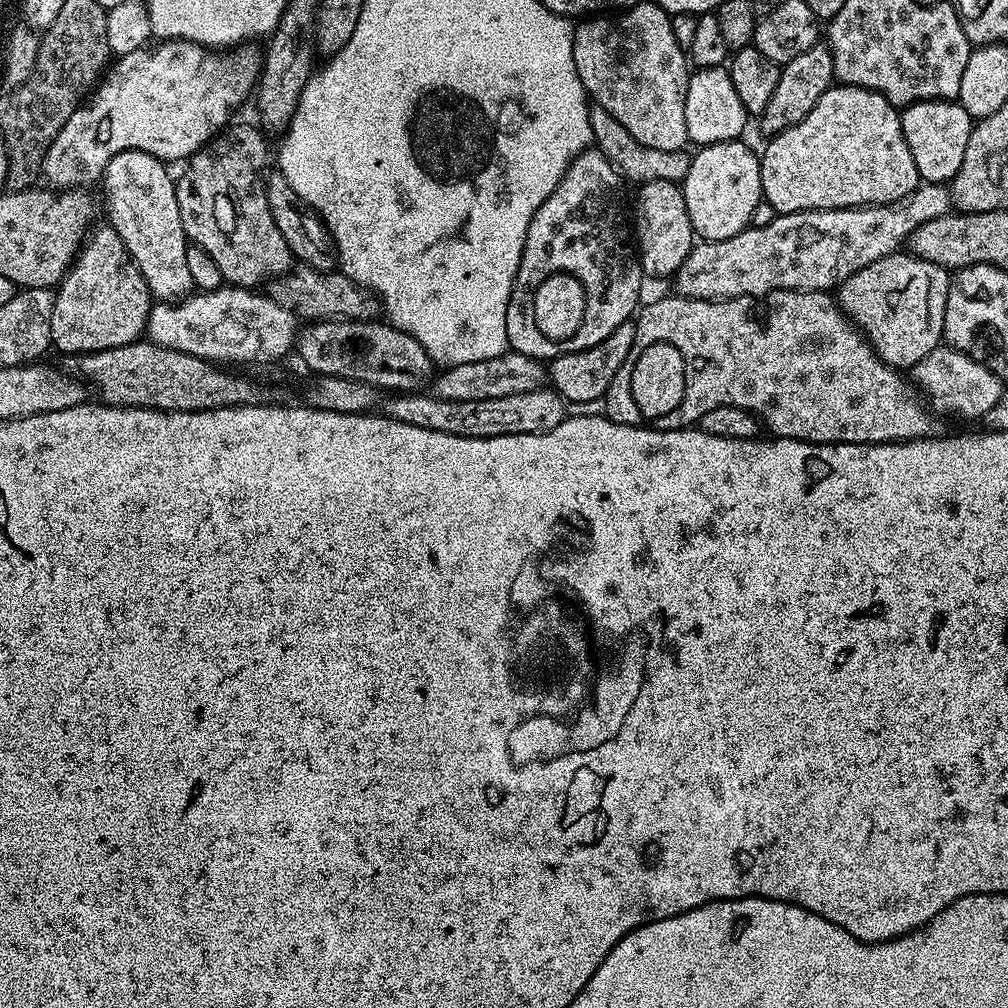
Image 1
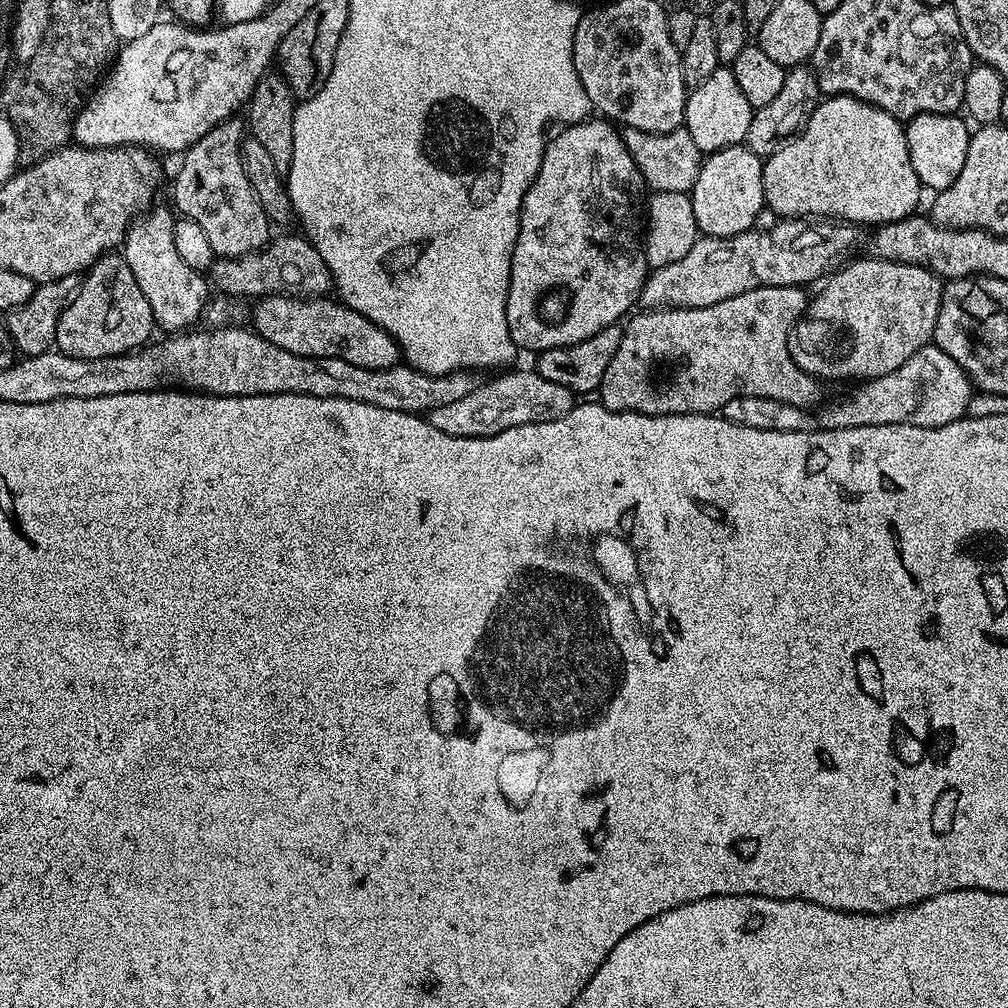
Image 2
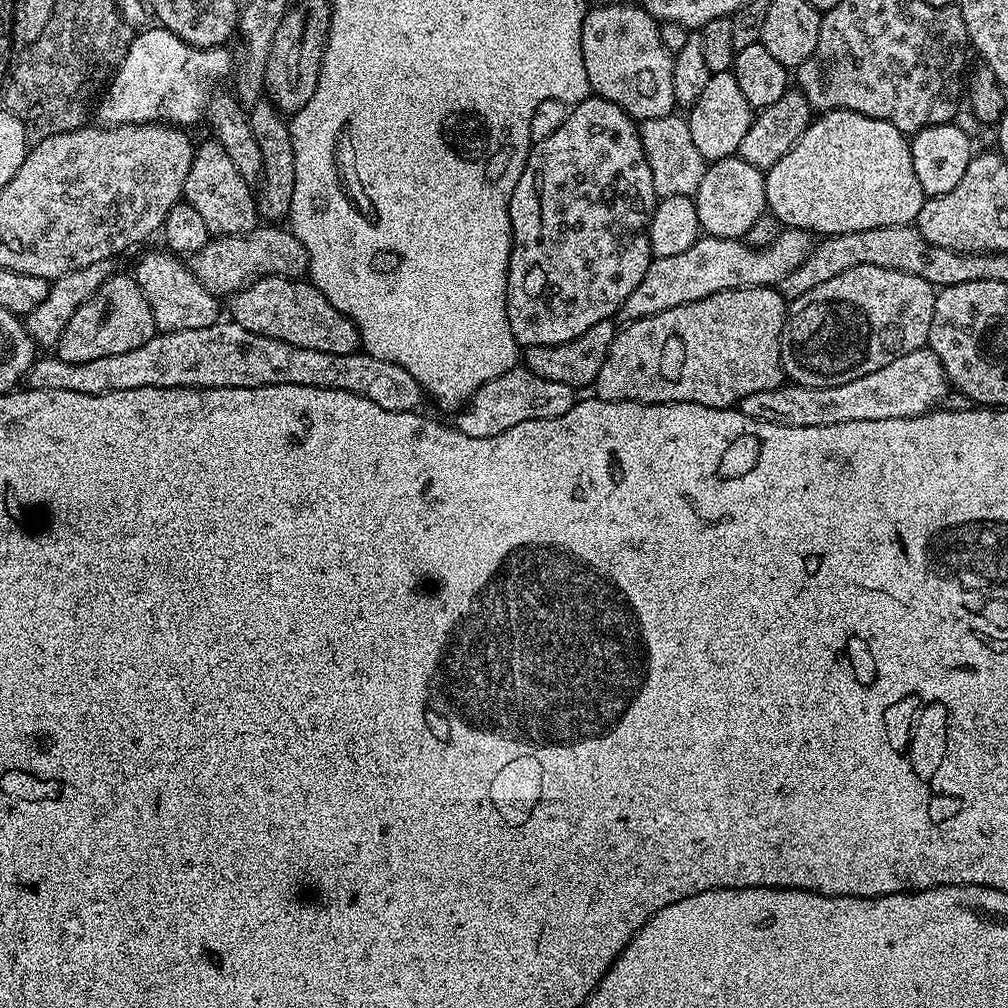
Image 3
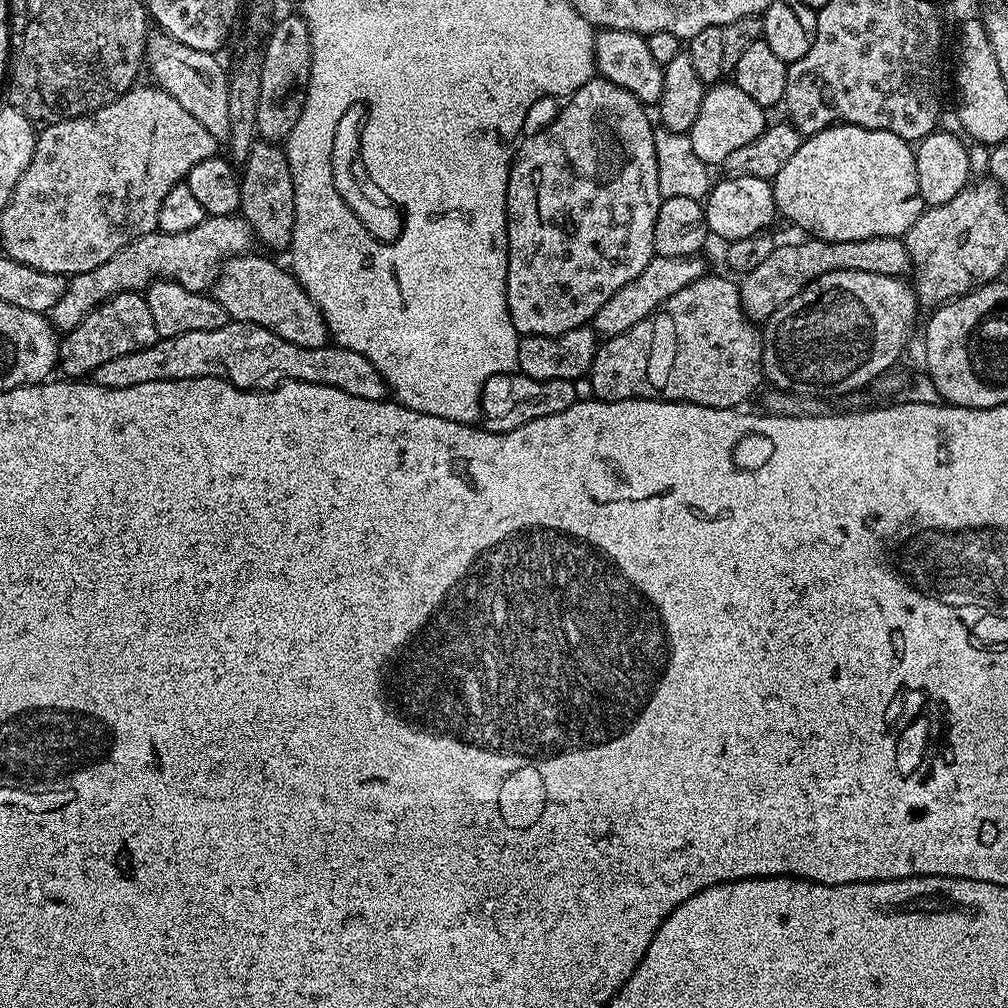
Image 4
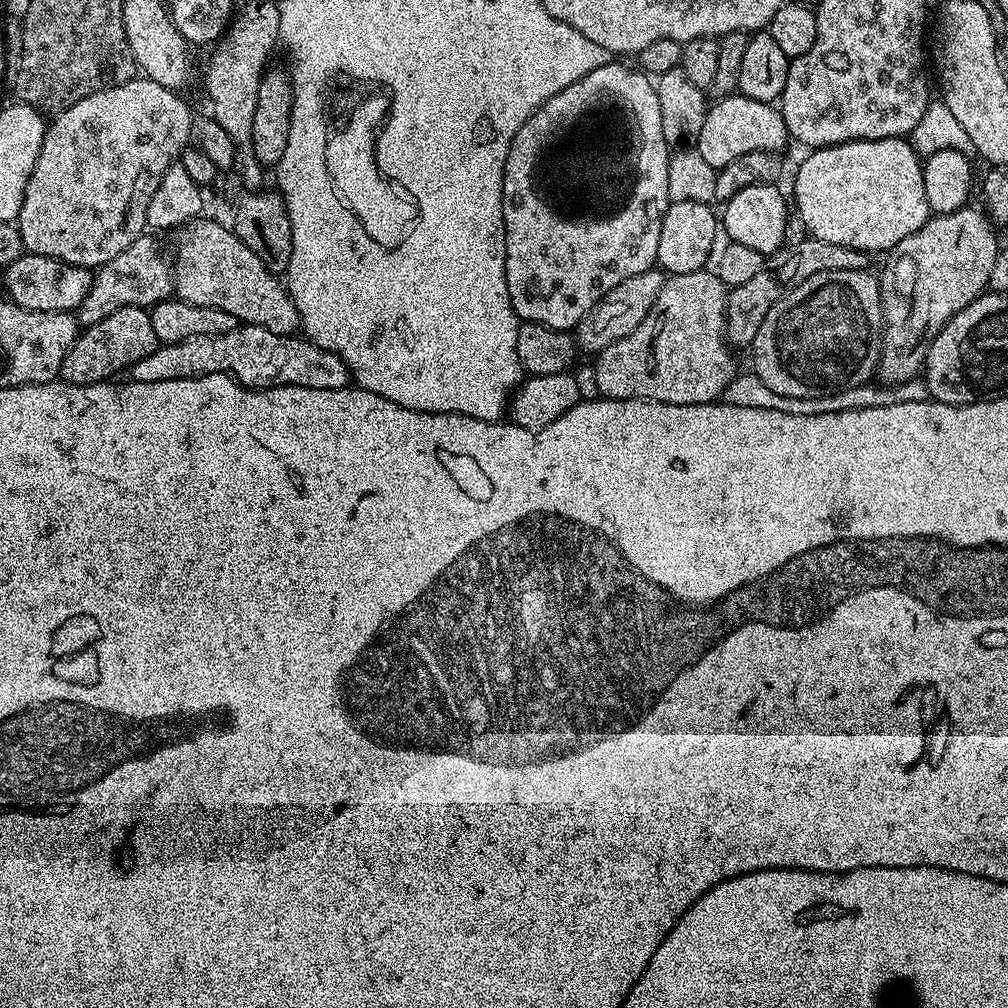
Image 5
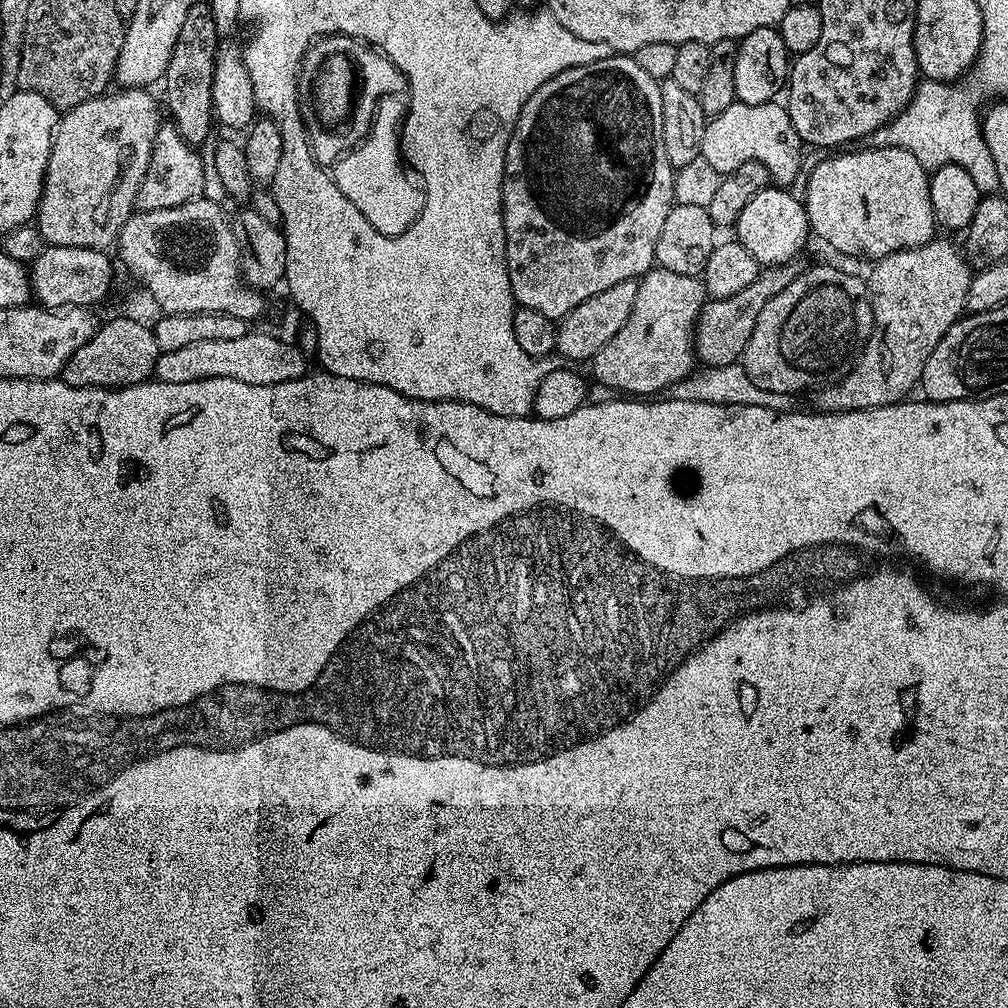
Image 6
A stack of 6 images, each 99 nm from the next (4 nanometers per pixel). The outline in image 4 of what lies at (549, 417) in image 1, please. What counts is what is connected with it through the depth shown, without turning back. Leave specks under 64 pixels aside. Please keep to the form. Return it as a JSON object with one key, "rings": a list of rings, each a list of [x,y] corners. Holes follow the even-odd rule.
{"rings":[[[519,371],[503,372],[486,382],[480,395],[480,414],[483,427],[490,432],[509,432],[526,422],[546,418],[550,414],[562,414],[576,403],[577,385],[571,380],[539,380],[520,375]]]}

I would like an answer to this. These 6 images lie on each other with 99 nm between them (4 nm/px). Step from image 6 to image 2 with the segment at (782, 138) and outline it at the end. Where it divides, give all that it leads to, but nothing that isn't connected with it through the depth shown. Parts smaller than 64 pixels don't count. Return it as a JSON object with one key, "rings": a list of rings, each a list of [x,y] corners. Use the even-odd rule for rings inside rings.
{"rings":[[[721,66],[706,78],[697,88],[687,93],[684,102],[683,127],[688,129],[690,138],[694,138],[701,154],[711,154],[723,148],[735,148],[744,144],[746,130],[750,130],[754,109],[746,102],[731,67]]]}

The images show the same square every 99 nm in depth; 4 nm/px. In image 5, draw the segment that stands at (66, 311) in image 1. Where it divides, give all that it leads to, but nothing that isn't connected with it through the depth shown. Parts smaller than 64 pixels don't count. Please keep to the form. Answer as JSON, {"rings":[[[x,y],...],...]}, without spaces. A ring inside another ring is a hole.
{"rings":[[[147,308],[114,310],[110,318],[102,318],[102,322],[83,329],[66,358],[62,358],[59,379],[66,384],[103,384],[116,378],[123,368],[125,371],[134,362],[142,362],[146,354],[154,354],[158,341],[148,314]]]}

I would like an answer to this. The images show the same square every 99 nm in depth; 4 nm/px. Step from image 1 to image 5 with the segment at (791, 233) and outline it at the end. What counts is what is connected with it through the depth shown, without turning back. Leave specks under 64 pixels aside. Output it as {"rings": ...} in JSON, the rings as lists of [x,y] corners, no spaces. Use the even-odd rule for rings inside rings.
{"rings":[[[653,266],[642,274],[634,274],[634,278],[626,278],[626,282],[618,282],[618,286],[610,290],[610,294],[603,296],[576,323],[574,335],[577,349],[581,353],[599,354],[602,350],[606,350],[606,346],[618,342],[618,338],[626,338],[626,334],[632,333],[640,325],[642,318],[650,314],[650,306],[654,306],[654,298],[658,298],[665,279],[665,273],[659,267]]]}

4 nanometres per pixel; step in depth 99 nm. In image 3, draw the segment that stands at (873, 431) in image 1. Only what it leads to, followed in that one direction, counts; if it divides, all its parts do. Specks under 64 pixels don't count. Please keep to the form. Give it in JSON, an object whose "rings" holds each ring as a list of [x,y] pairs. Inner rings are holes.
{"rings":[[[769,286],[722,290],[698,302],[625,323],[616,333],[602,370],[598,370],[595,395],[602,400],[629,400],[639,404],[701,404],[711,408],[739,405],[746,394],[774,390],[785,383],[784,367],[780,364],[780,335],[785,315],[784,297]]]}

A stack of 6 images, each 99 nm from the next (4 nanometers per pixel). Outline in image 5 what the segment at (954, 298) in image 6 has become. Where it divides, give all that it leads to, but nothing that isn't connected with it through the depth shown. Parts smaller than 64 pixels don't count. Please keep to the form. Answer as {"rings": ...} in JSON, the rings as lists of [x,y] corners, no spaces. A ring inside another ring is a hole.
{"rings":[[[965,206],[950,214],[933,215],[910,238],[902,238],[887,253],[888,261],[878,272],[880,301],[884,310],[884,330],[880,344],[880,366],[878,376],[883,383],[897,384],[921,375],[924,360],[928,356],[934,338],[970,302],[983,296],[990,285],[990,274],[994,272],[994,262],[998,258],[1002,244],[996,241],[997,229],[979,207]]]}

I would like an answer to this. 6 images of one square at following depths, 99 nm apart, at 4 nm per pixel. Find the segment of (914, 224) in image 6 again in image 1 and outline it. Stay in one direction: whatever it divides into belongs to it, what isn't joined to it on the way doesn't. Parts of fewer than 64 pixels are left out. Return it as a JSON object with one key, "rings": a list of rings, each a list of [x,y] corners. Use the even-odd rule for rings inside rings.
{"rings":[[[840,84],[827,88],[818,98],[814,110],[810,110],[810,114],[806,114],[806,118],[802,118],[802,122],[790,126],[785,132],[779,132],[777,136],[771,137],[767,143],[764,152],[759,153],[760,190],[763,199],[767,200],[770,206],[774,206],[777,213],[780,214],[807,212],[809,208],[863,208],[873,204],[896,204],[898,201],[906,199],[911,192],[916,191],[922,183],[918,174],[918,166],[914,166],[914,154],[910,154],[910,146],[906,146],[906,138],[902,134],[900,112],[882,94],[858,86]]]}

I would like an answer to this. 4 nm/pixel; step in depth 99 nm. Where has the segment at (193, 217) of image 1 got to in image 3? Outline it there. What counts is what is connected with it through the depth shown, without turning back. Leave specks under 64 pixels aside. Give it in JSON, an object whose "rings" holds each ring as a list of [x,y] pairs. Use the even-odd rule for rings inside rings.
{"rings":[[[201,155],[193,163],[192,175],[184,187],[183,199],[194,210],[198,210],[198,215],[206,222],[206,230],[213,237],[241,236],[247,232],[252,232],[258,227],[258,213],[256,211],[256,197],[253,185],[247,184],[245,180],[231,178],[230,168],[223,155],[216,156]]]}

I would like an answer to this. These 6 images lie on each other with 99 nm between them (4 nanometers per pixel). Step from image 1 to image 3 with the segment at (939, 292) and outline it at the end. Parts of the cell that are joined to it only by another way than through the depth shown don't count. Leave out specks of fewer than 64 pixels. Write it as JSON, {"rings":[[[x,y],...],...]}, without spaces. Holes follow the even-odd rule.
{"rings":[[[854,266],[854,270],[845,270],[822,282],[822,286],[814,286],[814,290],[806,290],[797,300],[787,305],[784,317],[784,329],[780,335],[780,364],[784,367],[785,377],[791,383],[802,386],[842,386],[842,382],[854,382],[854,378],[862,378],[866,374],[874,374],[874,370],[882,370],[882,366],[890,366],[894,358],[902,358],[902,354],[910,354],[914,350],[925,347],[930,334],[930,322],[934,322],[934,302],[936,301],[937,289],[922,277],[914,274],[902,274],[898,270],[882,270],[882,266]]]}

